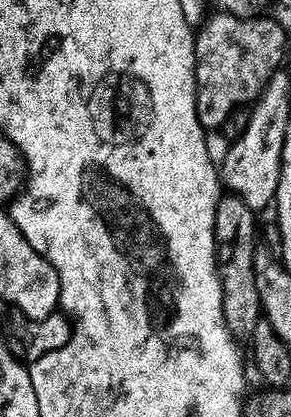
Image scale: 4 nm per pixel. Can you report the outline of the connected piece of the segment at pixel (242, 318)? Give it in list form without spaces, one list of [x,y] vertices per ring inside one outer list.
[[[224,194],[215,210],[215,260],[219,266],[219,280],[223,290],[223,312],[229,329],[236,337],[250,336],[261,322],[261,308],[257,297],[257,277],[253,273],[256,212],[245,205],[238,195]]]

